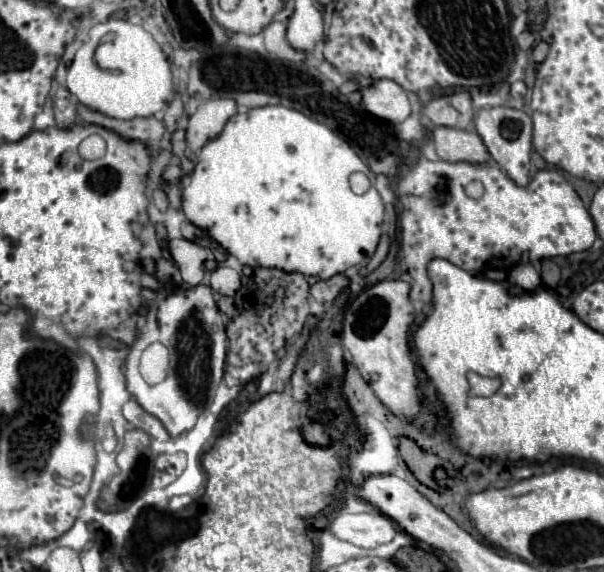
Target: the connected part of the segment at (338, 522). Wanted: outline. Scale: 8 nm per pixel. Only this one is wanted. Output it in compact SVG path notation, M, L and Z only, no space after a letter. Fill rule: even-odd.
M378 510L368 514L338 514L328 522L326 530L338 540L360 548L376 548L396 536L394 522Z

